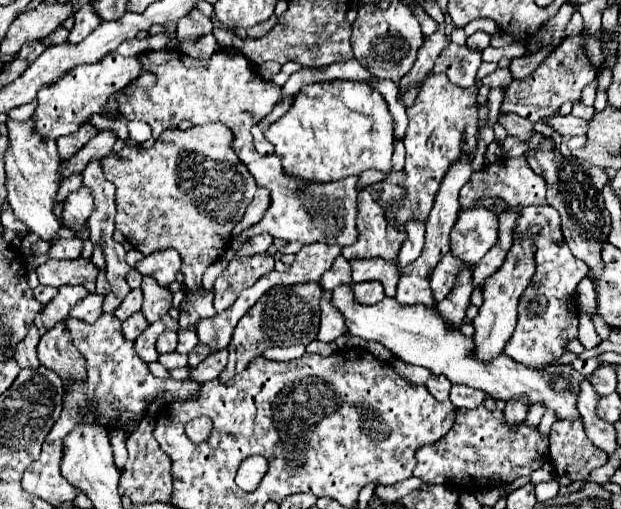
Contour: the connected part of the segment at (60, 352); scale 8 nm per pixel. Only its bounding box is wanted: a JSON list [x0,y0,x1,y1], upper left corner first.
[38,322,84,382]

